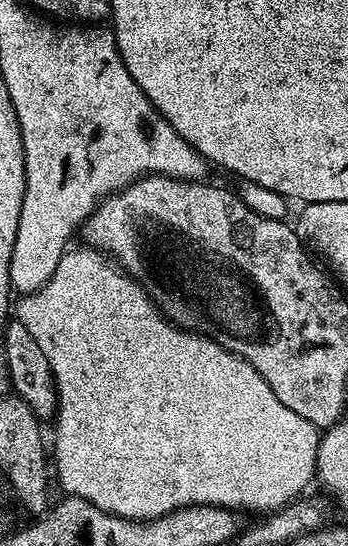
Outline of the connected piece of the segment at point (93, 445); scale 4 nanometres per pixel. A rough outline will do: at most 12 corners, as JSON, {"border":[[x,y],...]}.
{"border":[[98,248],[17,304],[62,491],[270,514],[320,429]]}

